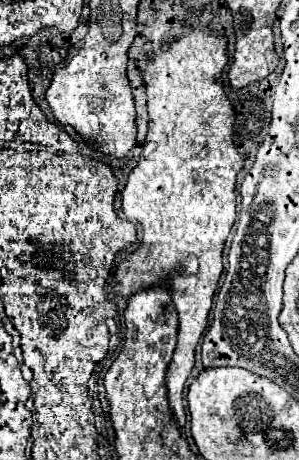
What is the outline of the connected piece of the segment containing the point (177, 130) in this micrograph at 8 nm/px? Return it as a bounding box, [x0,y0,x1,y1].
[115,28,243,426]

